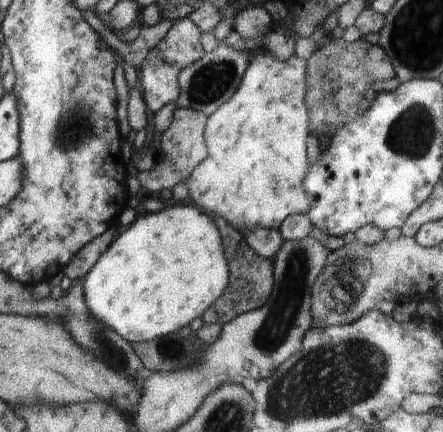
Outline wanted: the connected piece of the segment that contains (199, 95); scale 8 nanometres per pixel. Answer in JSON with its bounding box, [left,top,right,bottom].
[154,44,249,134]

